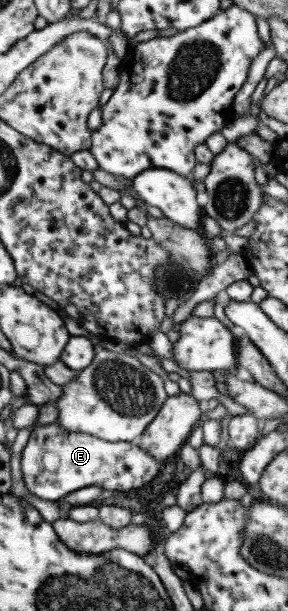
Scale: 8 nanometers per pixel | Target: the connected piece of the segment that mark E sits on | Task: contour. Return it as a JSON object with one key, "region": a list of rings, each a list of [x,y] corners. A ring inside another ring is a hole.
{"region":[[[56,423],[37,428],[32,426],[29,434],[21,451],[20,474],[26,490],[42,500],[55,501],[86,486],[102,486],[102,490],[120,491],[125,494],[132,488],[140,488],[146,482],[150,482],[161,470],[161,463],[154,461],[135,442],[109,442],[78,432],[66,432]]]}

